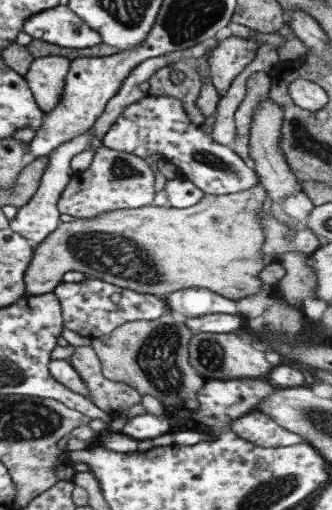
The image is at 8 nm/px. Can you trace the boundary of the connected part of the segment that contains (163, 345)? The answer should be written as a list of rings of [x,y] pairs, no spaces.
[[[165,314],[153,321],[123,323],[109,334],[93,338],[90,347],[101,363],[105,379],[125,383],[141,397],[151,395],[163,401],[164,407],[181,407],[181,401],[187,397],[193,399],[205,381],[188,362],[188,343],[193,333],[183,323],[175,322],[170,314]]]

